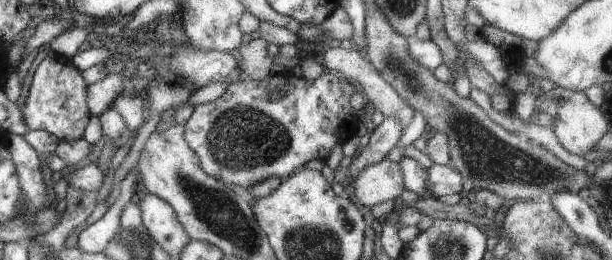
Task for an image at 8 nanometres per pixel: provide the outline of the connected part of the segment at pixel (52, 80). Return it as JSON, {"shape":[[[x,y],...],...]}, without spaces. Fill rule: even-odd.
{"shape":[[[57,54],[46,55],[32,73],[32,81],[24,105],[19,111],[23,123],[30,130],[44,130],[54,134],[59,141],[82,138],[90,113],[86,103],[87,85],[70,60]]]}

